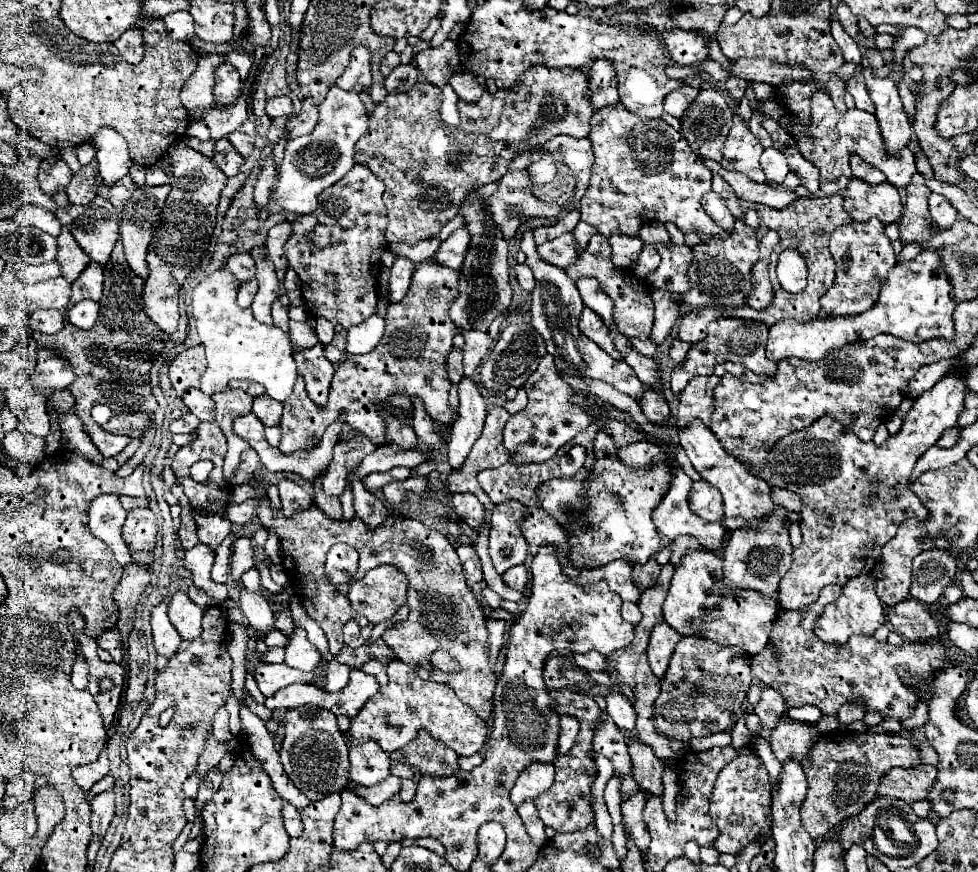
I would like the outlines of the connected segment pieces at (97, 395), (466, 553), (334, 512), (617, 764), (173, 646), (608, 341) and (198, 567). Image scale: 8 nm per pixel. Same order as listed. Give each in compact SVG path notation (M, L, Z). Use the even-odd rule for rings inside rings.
M118 242L106 266L92 262L72 284L70 304L76 304L80 300L100 302L102 318L94 324L92 330L86 330L86 334L84 330L68 326L58 334L48 336L48 346L52 348L54 342L62 342L68 338L76 340L76 344L80 342L80 350L78 348L76 350L56 348L56 350L72 354L66 360L76 370L78 378L70 386L70 392L76 396L76 414L84 422L84 428L88 428L88 406L94 404L106 404L112 408L114 414L132 414L132 410L152 414L158 408L158 402L150 388L150 368L158 360L170 336L166 332L160 332L156 324L148 320L148 314L144 312L142 292L144 292L144 278L136 276L132 268L128 268L122 244ZM102 282L104 282L104 296L102 296ZM82 350L86 350L86 360L78 356Z
M458 546L456 548L458 556L460 556L460 562L462 562L462 570L464 570L464 576L466 576L466 582L468 586L474 586L478 582L484 580L482 576L482 568L480 568L480 558L476 554L474 548L466 548L466 546Z
M324 472L318 474L312 482L312 488L314 488L314 500L316 500L316 506L320 510L324 510L330 518L336 518L340 520L342 518L342 504L340 504L340 498L338 496L328 496L322 488L322 480L324 480Z
M594 698L602 710L602 726L596 730L594 736L594 750L596 754L606 756L612 764L614 764L614 772L620 778L620 794L622 796L634 796L634 792L640 790L638 782L634 780L632 774L632 758L628 754L628 746L626 746L626 738L620 732L620 728L612 722L612 718L606 712L606 702L604 698Z
M160 602L152 610L152 636L154 636L154 648L160 656L172 658L174 652L178 650L182 638L168 620L168 602Z
M584 308L582 310L582 316L580 316L580 330L590 338L594 340L600 348L604 348L604 352L608 352L610 356L618 356L620 352L614 348L612 344L612 338L608 334L608 328L604 326L602 318L596 316L596 312L592 312L590 308Z
M198 544L196 548L190 548L182 560L184 566L192 572L192 582L196 588L204 590L210 598L214 598L214 602L224 602L228 598L228 586L216 584L210 578L210 570L216 560L216 552L210 546Z

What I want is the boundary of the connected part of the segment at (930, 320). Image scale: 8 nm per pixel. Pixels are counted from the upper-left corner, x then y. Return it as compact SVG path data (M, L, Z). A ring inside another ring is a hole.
M924 250L910 264L896 264L888 274L878 302L860 316L838 316L814 322L780 320L770 328L766 356L772 362L784 358L820 360L832 350L840 350L846 344L870 340L878 334L890 334L908 342L924 342L932 338L950 338L954 334L952 312L956 310L954 288L944 272L944 264L936 250Z

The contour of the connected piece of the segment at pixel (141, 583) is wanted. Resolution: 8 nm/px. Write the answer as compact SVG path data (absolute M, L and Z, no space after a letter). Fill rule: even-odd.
M130 562L124 566L120 584L114 588L114 600L120 610L120 618L134 620L138 598L150 584L150 566Z

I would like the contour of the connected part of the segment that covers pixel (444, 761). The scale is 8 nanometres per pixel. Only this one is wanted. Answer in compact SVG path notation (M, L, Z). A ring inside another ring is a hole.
M424 730L408 746L404 746L388 756L392 760L418 768L422 776L430 776L430 778L446 778L460 770L456 752L446 748L444 744L438 744L436 740L432 740Z

